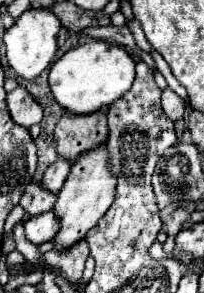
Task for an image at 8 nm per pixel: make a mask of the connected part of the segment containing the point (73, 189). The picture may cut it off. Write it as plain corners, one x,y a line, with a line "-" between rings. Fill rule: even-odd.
105,146
95,148
93,152
87,152
85,156
81,156
81,160
73,162
69,178
65,180
63,188
57,194
57,202
53,206
53,212
59,220
59,232
55,234
55,238
51,240
51,250
65,254
67,250
71,250
75,244
79,244
87,232
99,222
99,218
107,212
109,204
113,202
115,196
115,180
113,174
107,168
107,150

